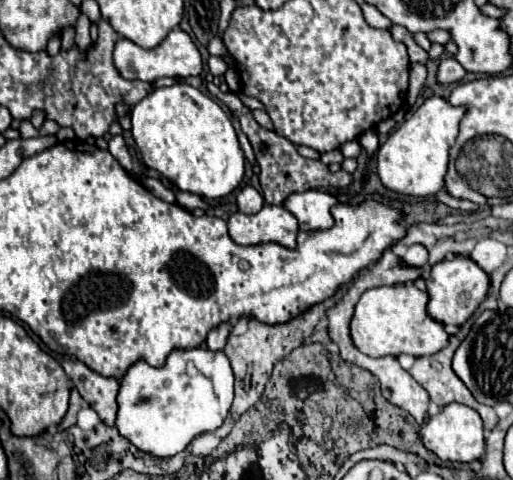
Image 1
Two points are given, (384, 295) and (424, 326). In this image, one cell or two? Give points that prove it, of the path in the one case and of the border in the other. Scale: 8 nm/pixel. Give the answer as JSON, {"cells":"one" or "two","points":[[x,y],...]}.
{"cells":"one","points":[[405,312]]}

